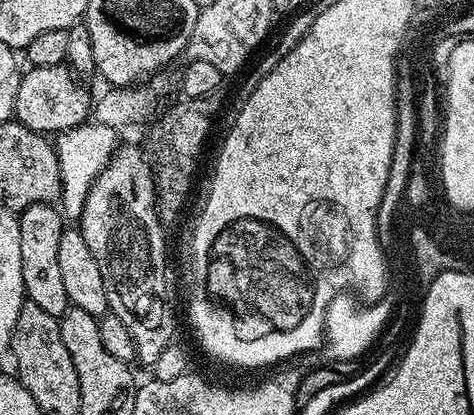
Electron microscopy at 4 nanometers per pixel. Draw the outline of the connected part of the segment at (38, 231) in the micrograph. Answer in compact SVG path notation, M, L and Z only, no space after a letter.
M39 202L19 211L18 217L20 219L18 236L22 251L22 284L27 301L38 304L42 312L50 312L50 316L60 319L70 305L58 268L58 240L62 240L66 218L55 205L46 202Z

